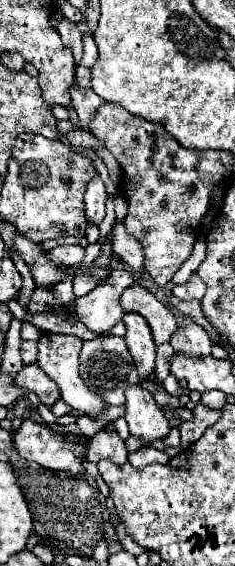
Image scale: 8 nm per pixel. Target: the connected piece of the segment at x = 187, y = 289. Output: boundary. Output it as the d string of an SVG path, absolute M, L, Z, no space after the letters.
M193 275L193 279L189 279L185 285L175 285L173 295L181 301L193 301L193 299L201 301L205 295L205 289L207 289L205 283L197 275Z

